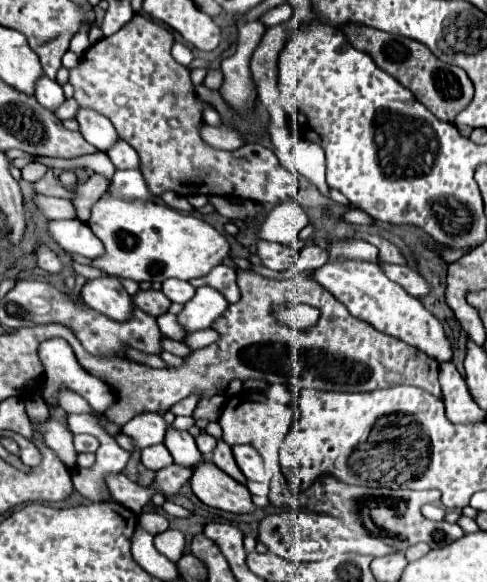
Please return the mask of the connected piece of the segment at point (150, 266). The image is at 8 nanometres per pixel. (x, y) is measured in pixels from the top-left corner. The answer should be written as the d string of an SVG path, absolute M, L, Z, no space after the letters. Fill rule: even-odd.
M108 191L92 207L88 221L92 233L104 243L104 255L92 259L92 267L106 275L132 279L136 283L162 283L170 277L190 281L210 273L228 255L228 241L198 217L184 215L160 203L116 199Z

